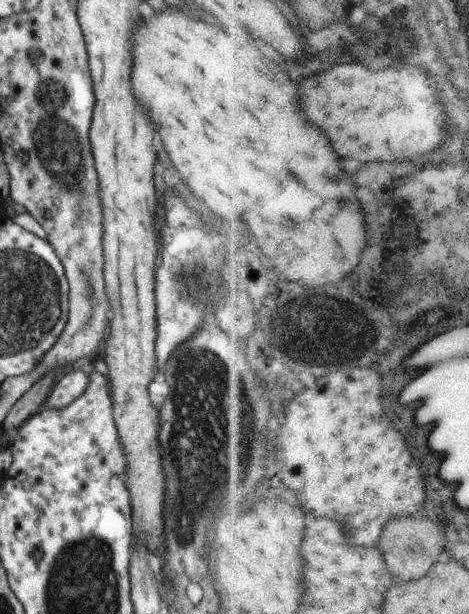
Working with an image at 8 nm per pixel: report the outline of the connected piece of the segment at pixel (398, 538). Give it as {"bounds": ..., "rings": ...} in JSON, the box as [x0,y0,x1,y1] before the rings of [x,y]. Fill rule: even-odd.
{"bounds":[380,519,448,583],"rings":[[[412,519],[410,523],[402,525],[400,521],[392,521],[392,525],[388,525],[388,533],[384,533],[382,541],[380,541],[380,549],[384,551],[388,569],[392,569],[392,575],[396,579],[400,579],[400,583],[404,581],[418,581],[422,577],[426,577],[431,572],[431,568],[438,562],[440,555],[447,549],[448,536],[444,525],[427,519]]]}

